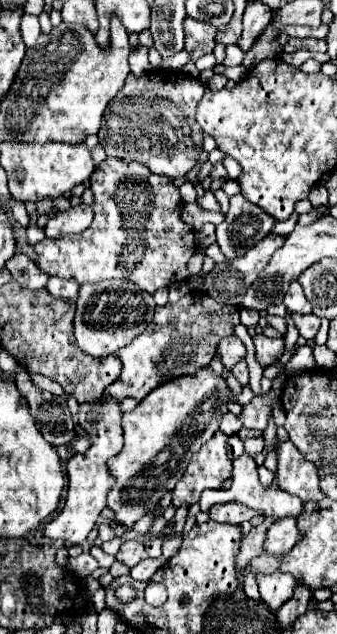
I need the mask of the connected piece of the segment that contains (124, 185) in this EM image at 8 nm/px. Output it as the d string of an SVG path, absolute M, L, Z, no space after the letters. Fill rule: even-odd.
M105 159L89 179L91 191L95 195L95 219L87 231L77 237L43 239L35 245L37 259L35 263L43 273L75 279L79 285L99 283L105 279L127 279L139 285L147 293L155 293L159 287L169 287L173 283L183 283L189 279L187 261L195 253L195 235L189 225L181 221L181 197L179 189L171 183L169 177L149 173L143 165L121 163Z

